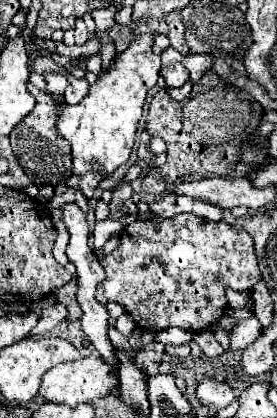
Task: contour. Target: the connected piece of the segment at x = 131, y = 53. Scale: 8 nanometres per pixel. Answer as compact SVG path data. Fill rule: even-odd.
M131 27L129 47L115 55L111 67L97 77L81 103L65 105L59 111L57 129L73 149L73 175L69 177L67 185L83 191L87 199L91 199L95 187L119 165L127 163L131 155L147 91L157 83L161 69L161 57L151 51L153 41L155 33L139 33L135 27Z

